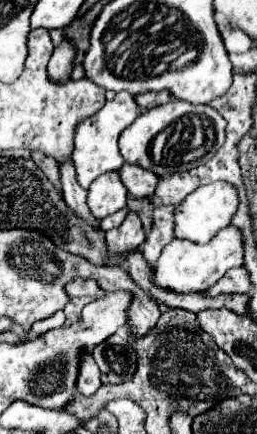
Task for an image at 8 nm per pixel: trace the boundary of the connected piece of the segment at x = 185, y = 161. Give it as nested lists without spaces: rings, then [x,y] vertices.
[[[170,100],[168,104],[142,112],[122,134],[120,154],[128,164],[142,166],[156,176],[168,176],[172,172],[194,170],[208,162],[214,152],[224,144],[226,120],[210,106],[194,106],[182,100]]]

